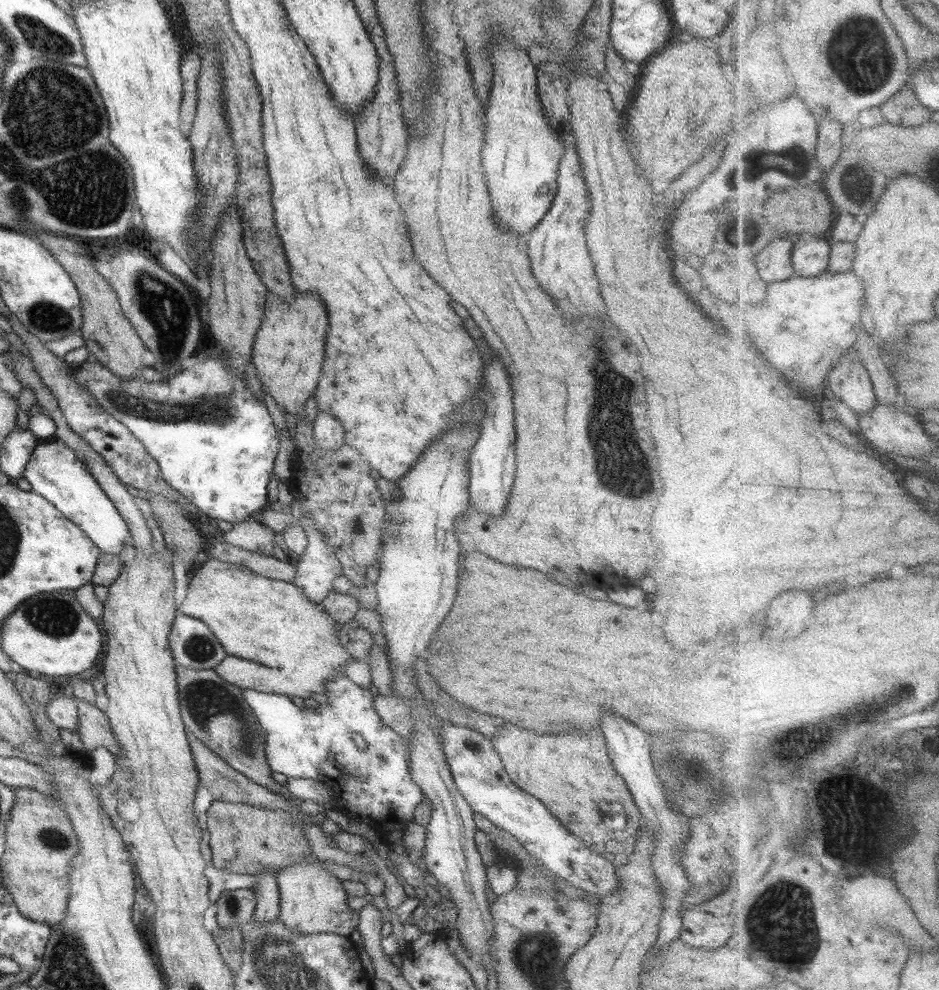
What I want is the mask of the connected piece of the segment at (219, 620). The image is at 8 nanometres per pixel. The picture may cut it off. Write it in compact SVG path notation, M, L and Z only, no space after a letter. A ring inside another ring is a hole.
M208 558L202 560L198 566L194 566L194 570L189 571L189 585L186 593L186 598L182 602L179 610L182 614L197 618L207 624L210 630L214 633L214 636L220 641L220 644L224 647L227 652L226 658L220 664L217 664L213 669L216 674L219 674L226 682L235 684L238 688L252 689L252 690L264 690L268 694L285 694L286 697L299 696L300 698L310 698L312 693L324 693L324 683L327 683L332 677L336 675L345 675L343 670L345 666L353 661L354 658L341 644L339 641L339 635L336 633L336 622L323 606L318 602L312 602L308 600L302 589L296 586L293 582L277 581L276 579L266 578L264 575L256 574L251 572L246 566L232 564L229 562L222 562L214 558Z

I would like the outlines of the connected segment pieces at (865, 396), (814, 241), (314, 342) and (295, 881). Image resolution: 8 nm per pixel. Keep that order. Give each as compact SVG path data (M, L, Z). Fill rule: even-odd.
M846 356L836 364L834 370L828 384L832 384L831 389L838 400L841 398L858 415L876 409L878 398L874 382L864 364L860 364L855 356Z
M803 235L796 239L793 252L797 276L818 277L831 269L833 240L829 235Z
M270 292L266 294L265 313L253 343L253 366L256 367L256 376L262 383L263 392L270 394L284 414L288 413L296 417L298 411L312 397L318 384L324 360L326 335L328 334L327 312L320 297L312 293L298 293L290 300L280 299Z
M311 860L285 866L277 872L279 888L279 921L292 932L330 932L342 936L355 937L359 915L347 904L347 890L340 879L322 867L322 861Z

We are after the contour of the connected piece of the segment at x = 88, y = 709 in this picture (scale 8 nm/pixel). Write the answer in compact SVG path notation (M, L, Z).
M79 698L76 700L79 712L77 733L85 750L89 752L102 747L110 750L112 755L118 755L120 744L116 742L116 736L113 735L109 718L96 705Z

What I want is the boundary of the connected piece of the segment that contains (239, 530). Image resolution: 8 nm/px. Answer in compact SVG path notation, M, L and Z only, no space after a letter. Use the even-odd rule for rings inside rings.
M246 520L241 523L233 523L229 532L219 534L226 544L250 552L269 554L274 549L276 531L261 521Z

